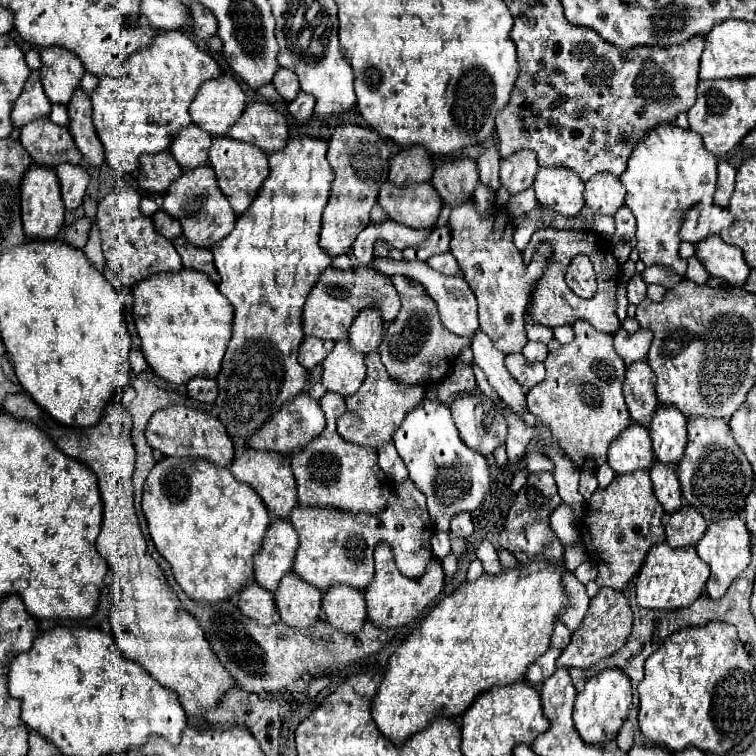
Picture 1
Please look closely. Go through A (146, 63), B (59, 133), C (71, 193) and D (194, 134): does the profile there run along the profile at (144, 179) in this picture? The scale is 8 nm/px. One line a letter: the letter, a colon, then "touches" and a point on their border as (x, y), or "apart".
A: touches (149, 153)
B: apart
C: apart
D: touches (174, 158)

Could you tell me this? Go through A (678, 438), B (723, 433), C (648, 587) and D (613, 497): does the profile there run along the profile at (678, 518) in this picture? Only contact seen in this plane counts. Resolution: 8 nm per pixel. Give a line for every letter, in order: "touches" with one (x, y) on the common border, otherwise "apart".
A: apart
B: touches (698, 510)
C: touches (679, 546)
D: touches (663, 527)

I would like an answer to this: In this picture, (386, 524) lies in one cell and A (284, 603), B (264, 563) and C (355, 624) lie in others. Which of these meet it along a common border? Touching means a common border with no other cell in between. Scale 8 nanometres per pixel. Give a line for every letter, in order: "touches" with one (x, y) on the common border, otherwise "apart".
A: touches (306, 581)
B: touches (297, 539)
C: touches (343, 585)

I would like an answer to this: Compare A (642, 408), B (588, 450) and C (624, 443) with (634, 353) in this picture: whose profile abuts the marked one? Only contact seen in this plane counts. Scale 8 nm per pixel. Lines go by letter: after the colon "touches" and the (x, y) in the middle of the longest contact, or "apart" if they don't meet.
A: touches (635, 362)
B: touches (617, 352)
C: apart

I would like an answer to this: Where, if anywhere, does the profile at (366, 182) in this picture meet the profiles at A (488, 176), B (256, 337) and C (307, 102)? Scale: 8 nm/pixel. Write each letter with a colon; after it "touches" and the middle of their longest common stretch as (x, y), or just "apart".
A: apart
B: touches (327, 200)
C: apart

